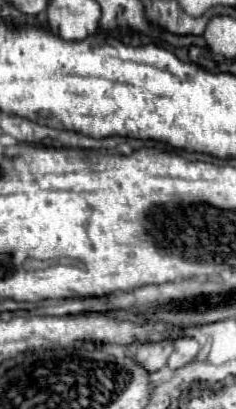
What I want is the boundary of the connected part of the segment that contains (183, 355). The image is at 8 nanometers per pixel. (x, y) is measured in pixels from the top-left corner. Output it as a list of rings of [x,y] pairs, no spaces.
[[[189,336],[177,338],[177,340],[175,340],[175,350],[173,350],[167,366],[169,366],[171,370],[179,370],[179,368],[187,366],[189,362],[195,360],[199,348],[201,348],[201,346],[199,346],[199,342],[197,342],[195,338],[189,338]]]

